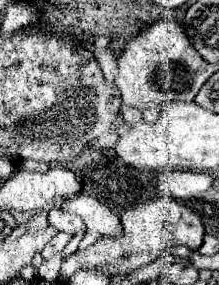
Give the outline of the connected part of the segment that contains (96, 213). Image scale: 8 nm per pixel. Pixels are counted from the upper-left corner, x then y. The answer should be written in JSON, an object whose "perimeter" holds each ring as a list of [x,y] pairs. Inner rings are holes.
{"perimeter":[[[93,197],[85,199],[87,205],[87,217],[85,217],[85,231],[91,231],[101,237],[121,237],[123,225],[121,219],[101,201],[95,201]]]}

